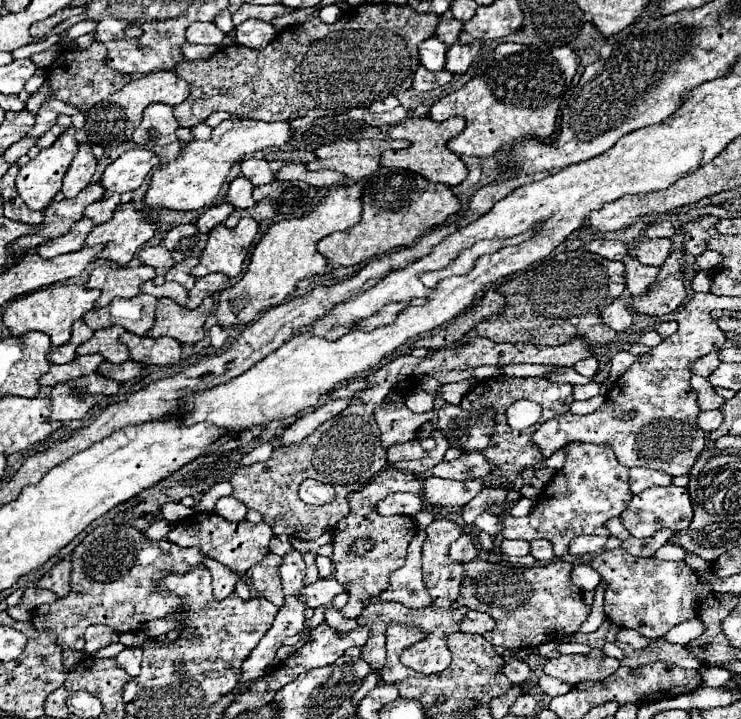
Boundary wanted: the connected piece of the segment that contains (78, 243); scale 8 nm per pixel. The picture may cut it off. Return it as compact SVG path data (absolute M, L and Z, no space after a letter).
M81 220L81 224L77 224L71 232L59 236L59 238L53 238L49 240L45 246L39 246L37 254L41 258L55 258L55 256L61 256L61 254L69 254L69 252L75 252L75 250L81 250L85 246L85 238L89 236L89 232L95 228L97 224L93 224L91 220Z

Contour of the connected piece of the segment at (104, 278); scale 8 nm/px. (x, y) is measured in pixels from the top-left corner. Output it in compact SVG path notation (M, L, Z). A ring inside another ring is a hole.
M103 264L95 268L89 276L87 288L99 288L101 296L95 304L95 308L107 306L113 298L133 298L141 294L141 284L155 278L155 270L149 266L139 268L127 268L127 266L111 266Z

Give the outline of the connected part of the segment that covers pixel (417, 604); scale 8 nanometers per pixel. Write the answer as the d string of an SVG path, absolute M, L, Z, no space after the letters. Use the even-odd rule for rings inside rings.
M419 530L407 548L407 564L403 568L399 568L397 572L393 572L387 588L381 594L371 596L365 602L365 606L377 604L377 600L391 600L391 602L399 602L399 604L411 606L411 608L421 608L421 606L431 604L431 596L423 584L423 576L421 576L423 540L425 540L425 530Z

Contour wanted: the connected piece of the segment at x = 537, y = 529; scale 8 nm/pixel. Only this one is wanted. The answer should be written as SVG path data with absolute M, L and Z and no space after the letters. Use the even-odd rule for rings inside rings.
M573 442L569 444L565 466L555 472L555 476L541 490L531 514L523 518L505 516L501 534L503 538L519 538L527 542L545 538L553 544L555 556L563 557L569 553L569 544L577 536L603 534L603 524L611 516L621 514L631 496L629 470L617 462L611 448Z

